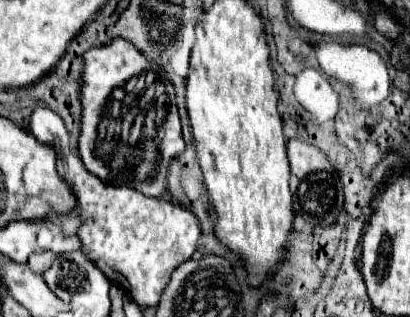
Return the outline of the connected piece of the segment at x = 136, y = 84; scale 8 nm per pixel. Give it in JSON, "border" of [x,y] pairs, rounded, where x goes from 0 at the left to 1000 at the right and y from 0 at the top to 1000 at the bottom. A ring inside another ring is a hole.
{"border":[[[280,120],[276,132],[222,151],[202,170],[198,227],[198,423],[193,423],[193,492],[212,536],[266,580],[329,580],[339,606],[368,625],[393,625],[402,606],[407,524],[417,505],[451,473],[441,429],[441,385],[427,334],[427,284],[402,227],[388,227],[383,202],[359,196],[320,132]],[[349,442],[354,467],[334,498],[334,448]]]}

